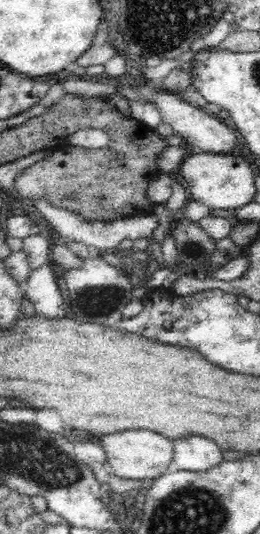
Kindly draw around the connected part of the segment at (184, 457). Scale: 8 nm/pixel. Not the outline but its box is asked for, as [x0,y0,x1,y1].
[173,438,222,472]

